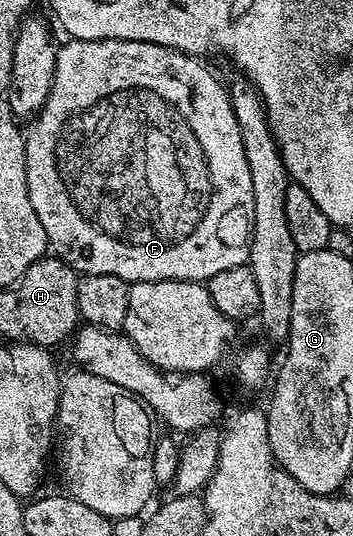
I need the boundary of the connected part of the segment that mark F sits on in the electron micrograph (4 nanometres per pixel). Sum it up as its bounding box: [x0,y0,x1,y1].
[25,40,254,284]

